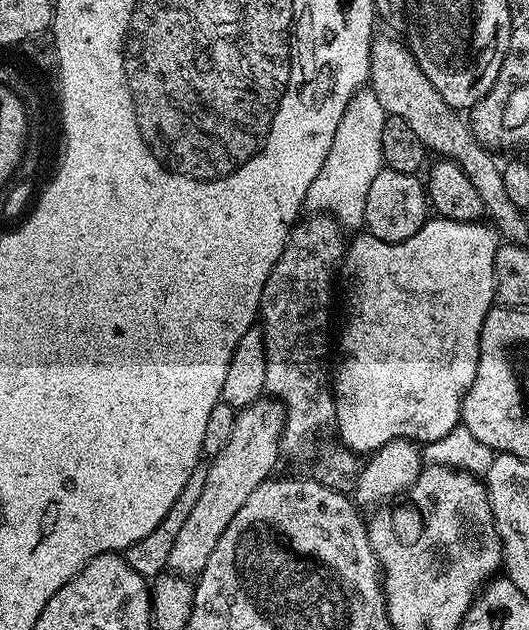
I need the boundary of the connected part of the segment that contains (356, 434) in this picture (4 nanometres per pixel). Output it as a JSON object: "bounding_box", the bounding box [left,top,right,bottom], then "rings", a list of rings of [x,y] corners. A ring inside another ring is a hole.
{"bounding_box":[334,218,498,454],"rings":[[[429,218],[423,226],[406,242],[382,242],[367,234],[356,234],[345,247],[342,261],[342,273],[348,283],[348,317],[344,320],[344,329],[340,332],[340,361],[334,364],[334,395],[336,398],[336,419],[334,428],[340,431],[339,443],[350,452],[371,454],[385,446],[392,439],[406,439],[423,446],[438,442],[448,435],[450,430],[461,423],[460,411],[464,395],[474,382],[480,357],[480,334],[486,314],[496,298],[496,279],[494,278],[494,254],[498,247],[498,233],[491,223],[480,220],[446,220]]]}

